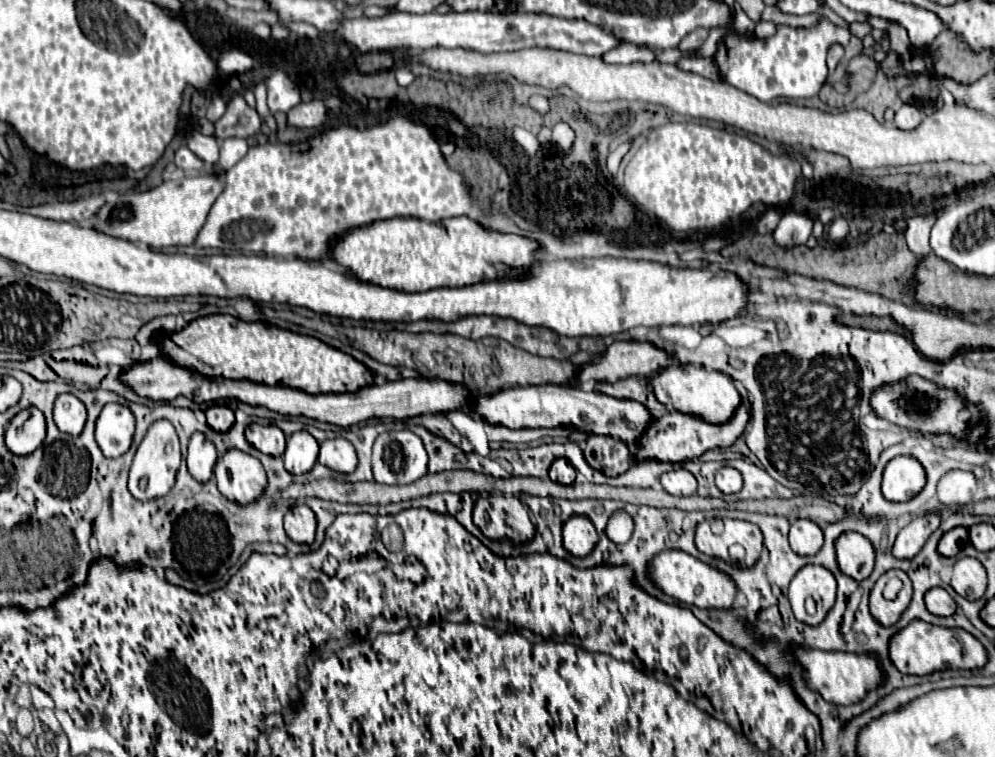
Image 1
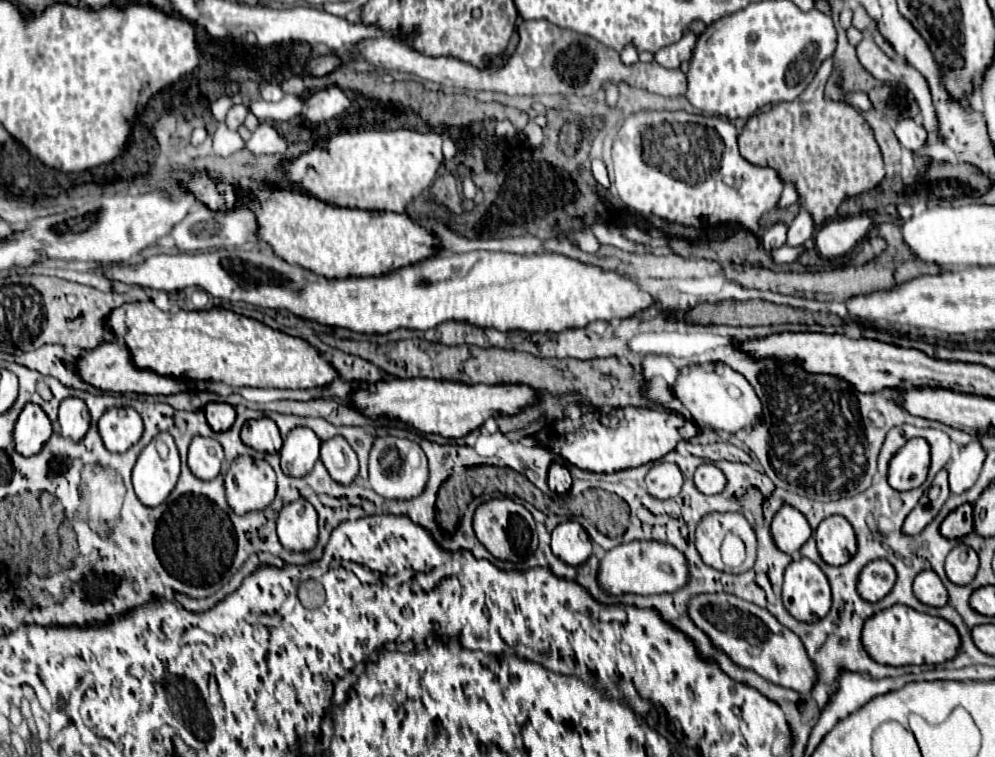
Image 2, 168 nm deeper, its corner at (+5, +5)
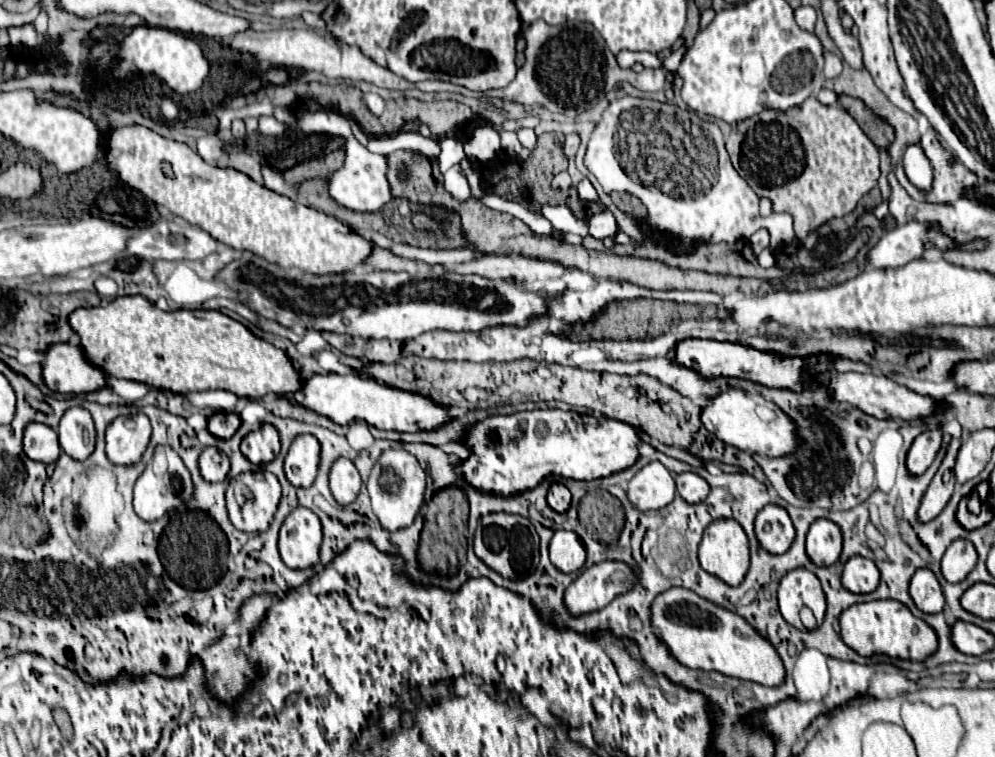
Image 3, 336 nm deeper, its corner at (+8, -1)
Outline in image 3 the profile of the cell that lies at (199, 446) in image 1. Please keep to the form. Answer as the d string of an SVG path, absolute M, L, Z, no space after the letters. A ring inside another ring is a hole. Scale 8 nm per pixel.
M207 448L199 458L199 468L201 468L201 476L207 482L223 482L231 470L231 462L227 454L219 452L217 448Z

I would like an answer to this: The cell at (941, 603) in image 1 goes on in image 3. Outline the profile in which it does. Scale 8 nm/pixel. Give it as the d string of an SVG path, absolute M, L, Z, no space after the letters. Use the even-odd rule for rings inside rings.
M919 568L913 574L909 582L909 594L921 612L935 614L935 612L941 612L945 606L941 584L929 568Z

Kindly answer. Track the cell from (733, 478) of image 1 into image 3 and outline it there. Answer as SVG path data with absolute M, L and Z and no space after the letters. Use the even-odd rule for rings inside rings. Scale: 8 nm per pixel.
M693 472L677 474L675 484L677 484L677 494L689 504L703 502L707 498L707 494L709 494L707 482L699 474L693 474Z

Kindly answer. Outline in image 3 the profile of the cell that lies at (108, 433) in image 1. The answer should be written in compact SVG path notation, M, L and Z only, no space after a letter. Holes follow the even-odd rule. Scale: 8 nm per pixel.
M143 412L131 418L119 416L107 428L107 456L117 466L139 464L149 446L149 438L151 422Z

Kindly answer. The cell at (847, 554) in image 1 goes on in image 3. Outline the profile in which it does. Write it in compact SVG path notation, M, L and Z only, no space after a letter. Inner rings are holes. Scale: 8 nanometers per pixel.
M817 518L807 532L807 556L817 566L831 566L839 560L843 540L841 530L827 518Z

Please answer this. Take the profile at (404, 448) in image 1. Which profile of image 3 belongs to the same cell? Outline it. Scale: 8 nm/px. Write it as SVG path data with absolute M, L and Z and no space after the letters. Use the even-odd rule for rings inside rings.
M385 450L377 464L371 470L367 490L371 496L371 506L373 512L379 520L379 524L389 530L401 530L409 528L423 504L423 494L425 494L425 472L419 466L417 458L411 456L405 450Z

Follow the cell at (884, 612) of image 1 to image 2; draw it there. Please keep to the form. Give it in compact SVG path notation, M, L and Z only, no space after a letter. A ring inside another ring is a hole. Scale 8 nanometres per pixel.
M888 560L870 562L858 578L858 594L866 602L878 602L892 592L896 584L896 570Z

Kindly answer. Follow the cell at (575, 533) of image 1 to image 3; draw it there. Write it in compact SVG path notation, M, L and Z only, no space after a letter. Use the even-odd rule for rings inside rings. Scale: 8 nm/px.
M557 530L549 544L551 562L565 574L577 572L585 564L585 548L575 532Z

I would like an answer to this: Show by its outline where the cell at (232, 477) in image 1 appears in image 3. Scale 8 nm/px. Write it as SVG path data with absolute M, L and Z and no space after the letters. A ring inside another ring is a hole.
M251 470L235 476L227 488L227 510L233 526L241 532L263 532L271 526L273 514L281 500L281 484L267 470Z

